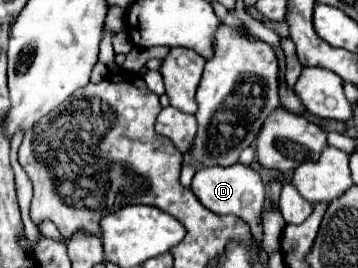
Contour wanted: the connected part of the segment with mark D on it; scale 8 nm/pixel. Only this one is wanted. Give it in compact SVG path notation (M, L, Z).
M235 163L233 167L203 167L195 173L191 191L197 195L197 199L213 213L227 215L233 213L235 217L241 217L251 225L251 232L255 239L262 239L262 227L260 225L263 201L265 198L265 183L261 181L259 173L253 167L245 167L241 163Z

